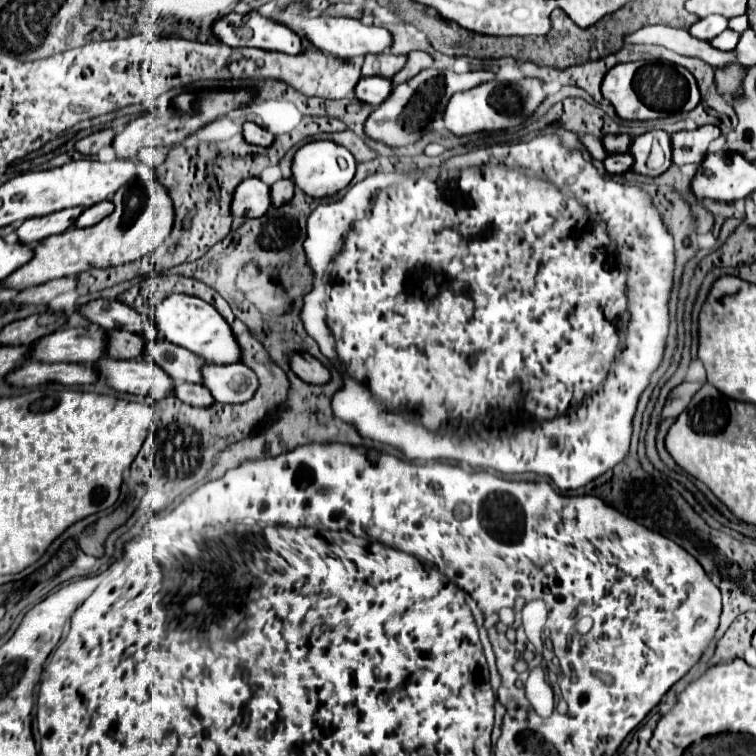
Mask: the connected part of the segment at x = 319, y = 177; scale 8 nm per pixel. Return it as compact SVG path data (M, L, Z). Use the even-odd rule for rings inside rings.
M309 142L293 158L293 180L311 198L325 198L343 190L355 176L357 162L353 154L335 142Z

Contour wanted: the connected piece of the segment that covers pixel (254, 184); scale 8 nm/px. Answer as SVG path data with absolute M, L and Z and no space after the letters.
M249 178L233 194L233 216L261 218L271 208L271 186L259 178Z

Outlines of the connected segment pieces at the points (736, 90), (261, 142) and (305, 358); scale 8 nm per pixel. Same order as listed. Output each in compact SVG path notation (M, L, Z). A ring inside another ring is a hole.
M725 66L715 70L715 86L717 92L725 98L741 98L743 92L743 80L745 80L747 68L745 66Z
M253 122L243 124L243 136L249 144L255 144L255 146L271 146L275 140L275 136L271 132L267 132L265 128L261 128Z
M307 352L289 354L289 368L309 384L325 384L329 380L329 370Z

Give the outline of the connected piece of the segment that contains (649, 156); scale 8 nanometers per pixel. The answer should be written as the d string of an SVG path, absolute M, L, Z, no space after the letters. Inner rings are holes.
M653 130L633 138L631 156L635 158L633 170L645 176L661 176L671 162L671 136L663 130Z

